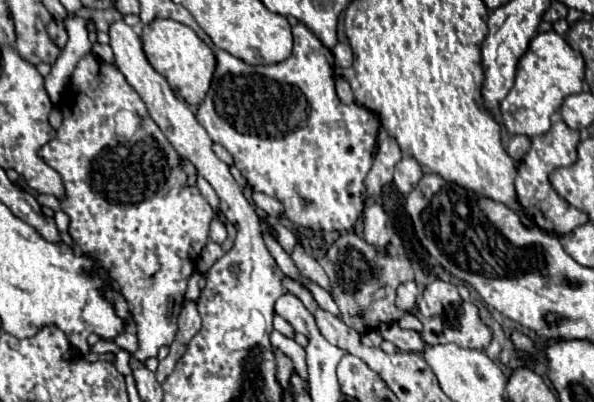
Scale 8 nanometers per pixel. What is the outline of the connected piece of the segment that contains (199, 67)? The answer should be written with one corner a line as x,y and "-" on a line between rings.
153,20
151,24
143,26
141,40
147,60
153,64
157,72
161,72
161,76
167,78
173,92
177,92
187,104
201,104
217,66
213,50
189,26
179,24
175,20

